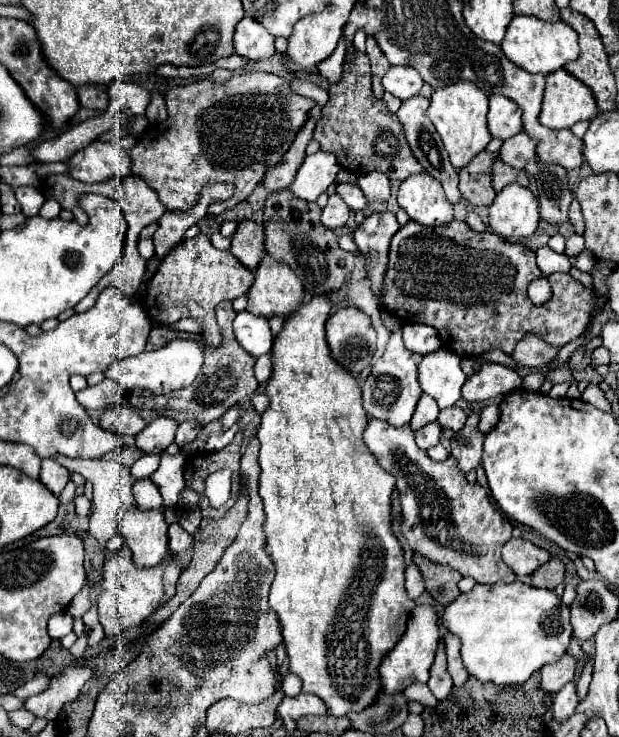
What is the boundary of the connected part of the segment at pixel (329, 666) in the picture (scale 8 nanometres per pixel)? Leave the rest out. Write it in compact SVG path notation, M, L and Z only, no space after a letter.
M325 295L313 297L311 301L305 301L295 315L285 319L285 327L279 335L279 339L273 345L273 375L267 383L267 395L271 399L271 405L261 415L261 427L257 433L257 439L261 443L259 449L259 495L263 497L265 505L265 535L267 535L267 553L275 561L275 579L271 583L269 591L269 605L279 615L279 621L283 625L283 641L289 655L289 669L301 677L303 691L319 695L325 705L329 707L331 715L343 717L349 711L363 711L367 709L375 697L379 695L379 663L387 651L395 647L395 643L405 633L405 623L415 607L415 601L407 597L405 591L405 561L403 551L397 541L397 537L391 533L391 493L395 489L395 479L381 469L377 459L371 455L367 445L363 443L363 431L367 427L367 413L361 405L361 389L357 381L337 367L337 363L329 355L329 347L325 343L325 321L331 311L331 301Z

